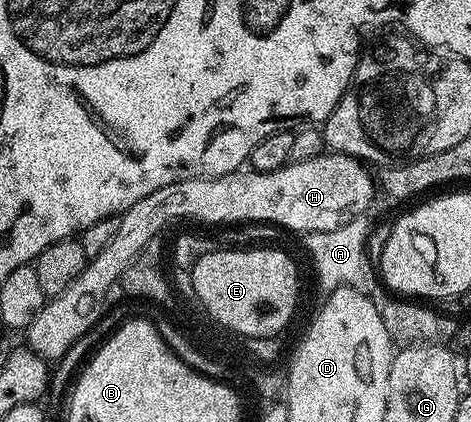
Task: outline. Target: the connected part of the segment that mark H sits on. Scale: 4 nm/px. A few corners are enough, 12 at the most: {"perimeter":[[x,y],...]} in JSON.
{"perimeter":[[324,152],[275,172],[179,180],[27,327],[63,357],[100,320],[151,236],[178,215],[331,232],[372,204],[370,167]]}

